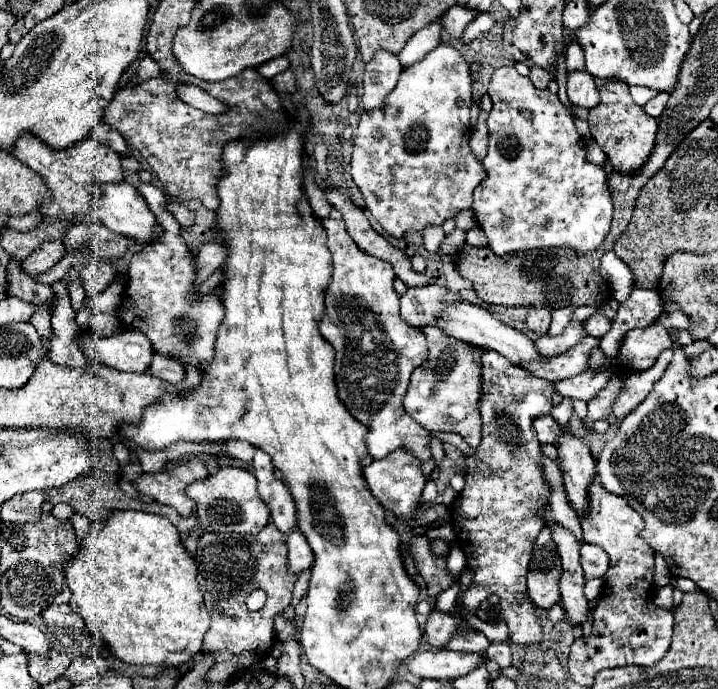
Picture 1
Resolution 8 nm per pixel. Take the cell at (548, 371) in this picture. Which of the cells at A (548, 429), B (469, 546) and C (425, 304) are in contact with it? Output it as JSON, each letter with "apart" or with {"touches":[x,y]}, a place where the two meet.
{"A":"apart","B":{"touches":[548,379]},"C":{"touches":[534,361]}}

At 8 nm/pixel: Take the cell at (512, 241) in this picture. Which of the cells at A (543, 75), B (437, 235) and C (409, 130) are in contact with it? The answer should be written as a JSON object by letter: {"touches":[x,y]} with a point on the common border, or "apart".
{"A":{"touches":[534,84]},"B":"apart","C":{"touches":[479,183]}}

